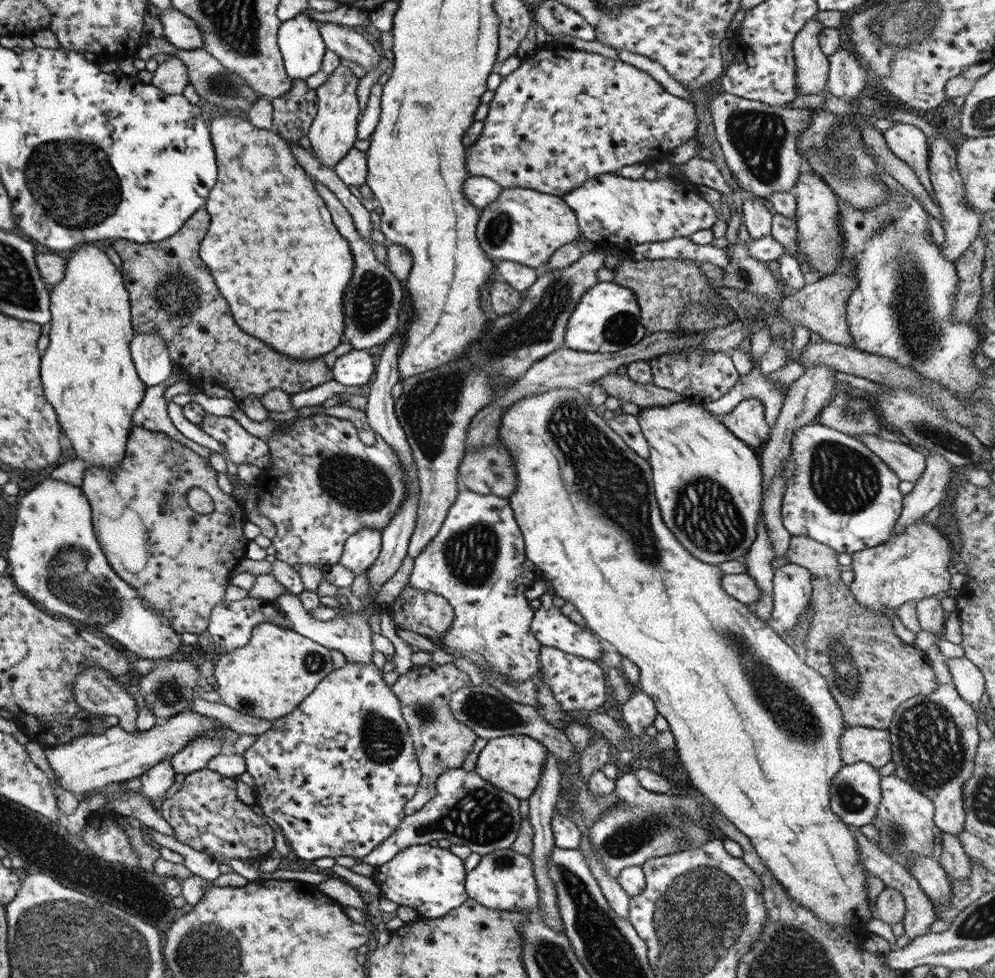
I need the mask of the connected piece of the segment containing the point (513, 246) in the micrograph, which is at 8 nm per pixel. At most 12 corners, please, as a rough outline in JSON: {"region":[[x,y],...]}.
{"region":[[504,188],[475,237],[494,262],[539,271],[581,236],[562,197]]}

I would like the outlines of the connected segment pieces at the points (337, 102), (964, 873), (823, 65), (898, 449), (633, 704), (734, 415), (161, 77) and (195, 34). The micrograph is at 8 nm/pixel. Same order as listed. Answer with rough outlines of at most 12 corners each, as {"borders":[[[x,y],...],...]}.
{"borders":[[[338,65],[314,90],[306,136],[332,169],[353,147],[357,76]],[[941,832],[939,866],[955,880],[968,878],[971,863],[954,834]],[[812,16],[795,35],[792,55],[800,96],[826,88],[828,60]],[[869,433],[856,439],[900,481],[914,484],[925,454]],[[638,689],[621,707],[631,740],[658,714],[651,697]],[[744,398],[719,417],[732,435],[758,451],[770,428],[760,398]],[[175,56],[155,64],[150,83],[167,95],[188,85]],[[168,8],[159,15],[162,36],[177,49],[201,49],[194,20]]]}

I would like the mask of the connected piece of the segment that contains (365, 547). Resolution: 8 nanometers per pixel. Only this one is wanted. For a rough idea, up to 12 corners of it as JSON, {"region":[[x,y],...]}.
{"region":[[381,531],[346,538],[338,563],[357,576],[378,557]]}

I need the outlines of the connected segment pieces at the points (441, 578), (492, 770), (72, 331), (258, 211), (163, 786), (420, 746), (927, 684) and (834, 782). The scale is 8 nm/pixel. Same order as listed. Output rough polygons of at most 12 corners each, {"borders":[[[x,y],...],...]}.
{"borders":[[[459,488],[407,584],[453,608],[434,642],[532,679],[537,578],[508,499]],[[530,736],[486,741],[474,771],[526,800],[548,750]],[[94,245],[48,294],[40,381],[76,457],[114,469],[146,386]],[[222,113],[198,255],[292,359],[344,334],[354,265],[274,130]],[[170,757],[139,775],[140,793],[153,804],[173,784]],[[411,666],[391,684],[420,768],[405,815],[462,766],[478,737],[449,712],[469,676]],[[791,535],[811,574],[804,663],[845,727],[887,730],[936,678],[855,603],[837,553]],[[843,765],[830,780],[829,808],[850,826],[872,821],[878,770]]]}

